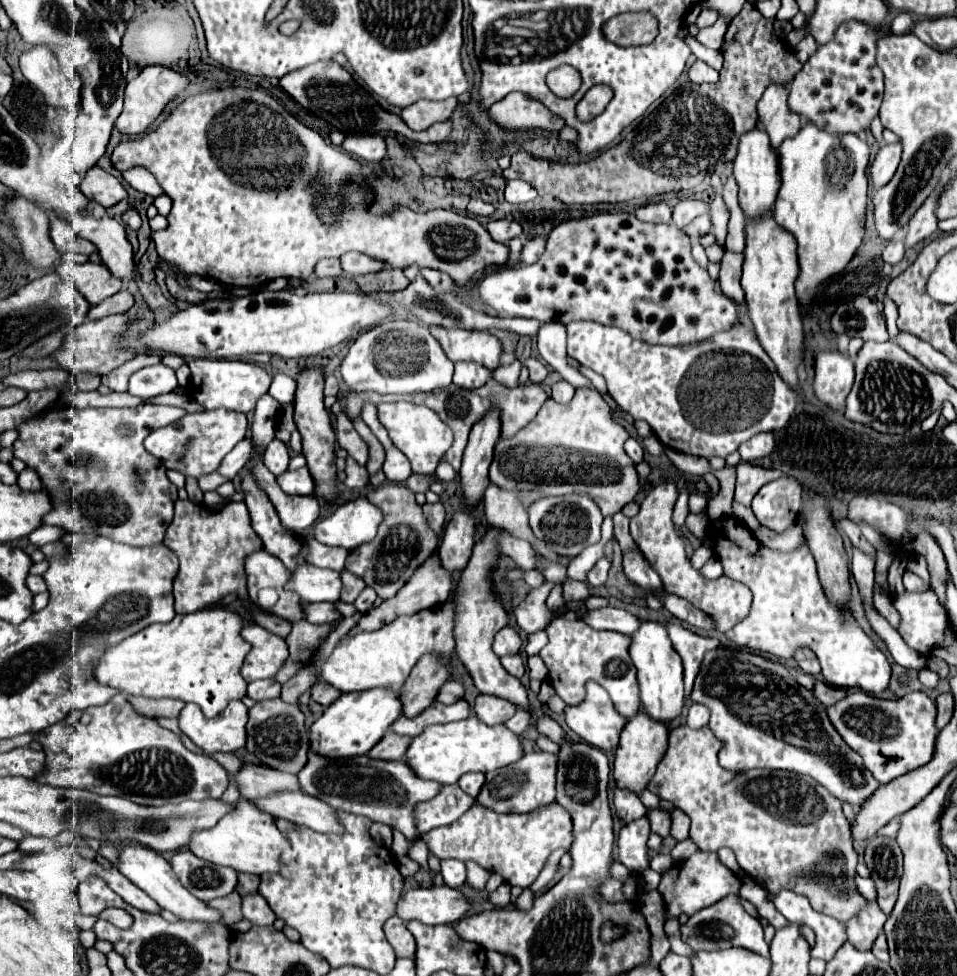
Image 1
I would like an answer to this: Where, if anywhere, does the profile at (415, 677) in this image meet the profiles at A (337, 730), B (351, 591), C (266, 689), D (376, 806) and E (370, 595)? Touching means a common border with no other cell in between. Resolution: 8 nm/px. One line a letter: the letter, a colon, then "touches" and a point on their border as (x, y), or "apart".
A: touches (400, 702)
B: apart
C: apart
D: apart
E: apart

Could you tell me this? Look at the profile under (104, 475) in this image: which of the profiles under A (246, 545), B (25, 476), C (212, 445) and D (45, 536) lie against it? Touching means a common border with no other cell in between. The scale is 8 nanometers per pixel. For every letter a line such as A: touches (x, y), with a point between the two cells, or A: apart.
A: touches (171, 520)
B: touches (37, 474)
C: touches (149, 433)
D: touches (55, 526)

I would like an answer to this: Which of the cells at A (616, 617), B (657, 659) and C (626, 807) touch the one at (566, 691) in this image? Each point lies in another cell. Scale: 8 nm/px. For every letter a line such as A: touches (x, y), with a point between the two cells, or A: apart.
A: touches (604, 629)
B: touches (636, 671)
C: apart

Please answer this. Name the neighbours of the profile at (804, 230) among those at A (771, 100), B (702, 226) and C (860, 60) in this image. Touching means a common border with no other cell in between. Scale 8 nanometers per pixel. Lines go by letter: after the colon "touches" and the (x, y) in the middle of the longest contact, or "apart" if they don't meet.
A: touches (790, 136)
B: apart
C: touches (828, 132)

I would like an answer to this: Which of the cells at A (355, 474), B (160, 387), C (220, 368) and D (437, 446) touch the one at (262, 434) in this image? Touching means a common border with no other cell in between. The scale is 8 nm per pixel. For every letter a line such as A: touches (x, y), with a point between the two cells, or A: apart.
A: apart
B: apart
C: touches (257, 401)
D: apart

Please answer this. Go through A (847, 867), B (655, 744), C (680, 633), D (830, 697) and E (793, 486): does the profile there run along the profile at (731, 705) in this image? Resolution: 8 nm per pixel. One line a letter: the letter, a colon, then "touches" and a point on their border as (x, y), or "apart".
A: touches (768, 768)
B: apart
C: touches (699, 668)
D: touches (820, 700)
E: apart

